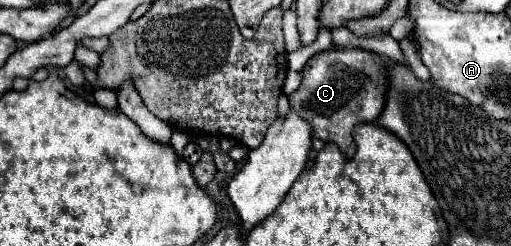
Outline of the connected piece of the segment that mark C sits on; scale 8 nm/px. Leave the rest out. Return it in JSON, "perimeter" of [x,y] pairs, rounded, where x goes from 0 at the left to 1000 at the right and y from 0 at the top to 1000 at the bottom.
{"perimeter":[[[636,203],[609,236],[593,276],[593,333],[581,374],[566,390],[573,447],[581,447],[597,488],[613,504],[616,561],[632,577],[656,577],[679,650],[695,626],[695,585],[687,561],[691,520],[714,496],[714,390],[726,390],[726,496],[746,463],[753,382],[753,244],[718,203]]]}

